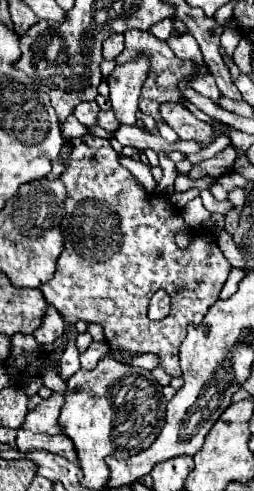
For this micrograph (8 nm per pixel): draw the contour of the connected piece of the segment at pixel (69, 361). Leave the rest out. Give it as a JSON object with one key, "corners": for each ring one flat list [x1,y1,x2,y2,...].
{"corners":[[69,340,63,354,61,354,61,360,59,360,59,366,61,366,61,376,73,376,81,366,79,366,79,350,75,346,75,340]]}

